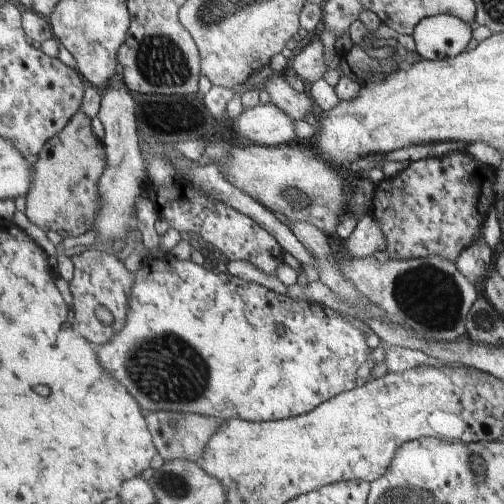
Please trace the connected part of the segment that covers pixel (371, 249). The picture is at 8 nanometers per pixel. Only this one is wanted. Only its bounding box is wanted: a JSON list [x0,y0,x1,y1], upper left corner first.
[345,212,387,258]

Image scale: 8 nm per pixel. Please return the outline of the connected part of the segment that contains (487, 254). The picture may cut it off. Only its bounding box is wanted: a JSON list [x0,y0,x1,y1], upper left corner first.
[453,237,495,288]

